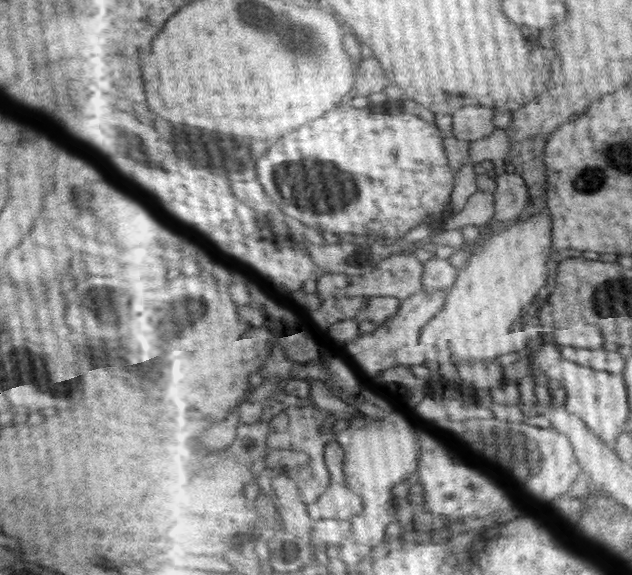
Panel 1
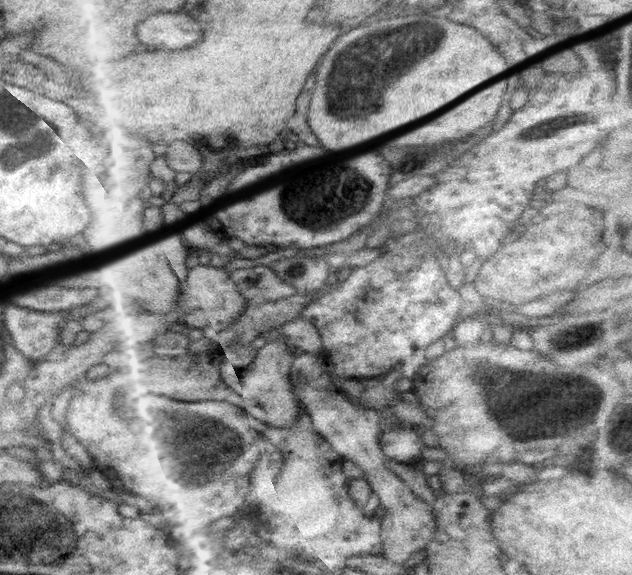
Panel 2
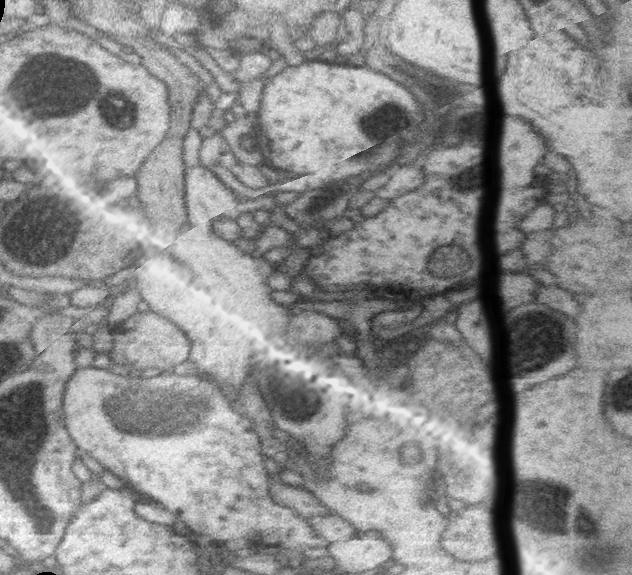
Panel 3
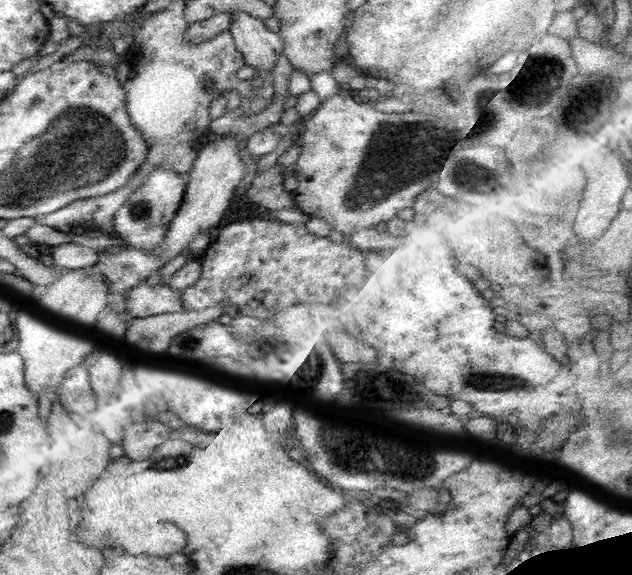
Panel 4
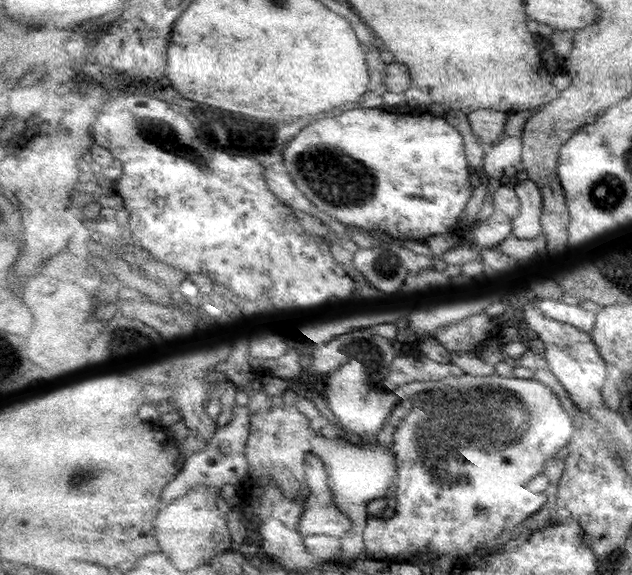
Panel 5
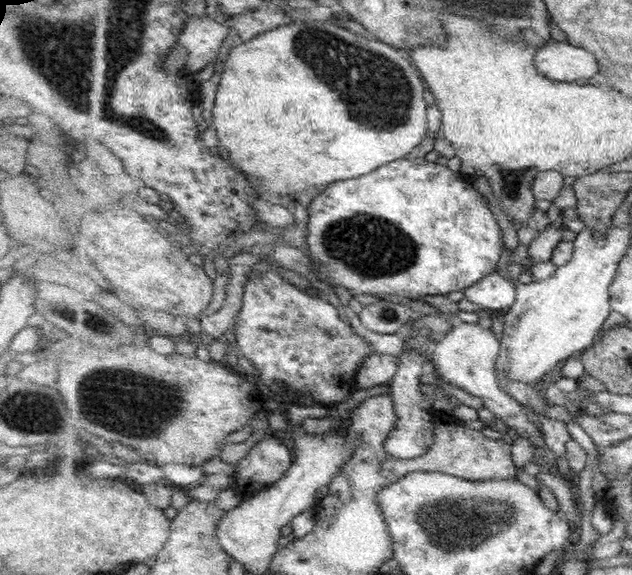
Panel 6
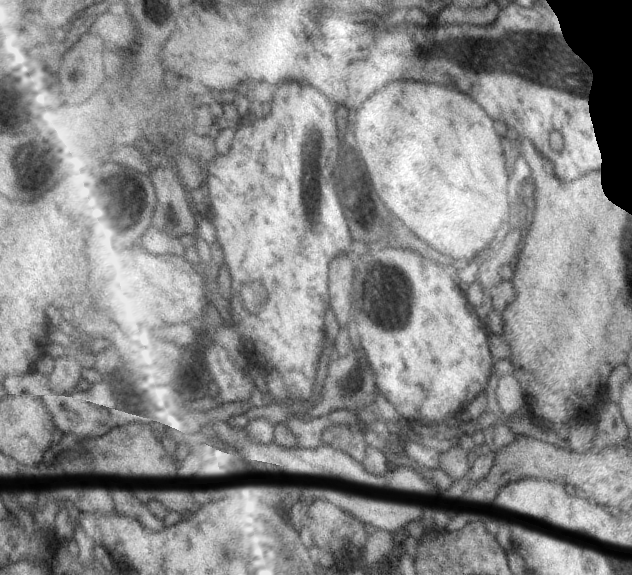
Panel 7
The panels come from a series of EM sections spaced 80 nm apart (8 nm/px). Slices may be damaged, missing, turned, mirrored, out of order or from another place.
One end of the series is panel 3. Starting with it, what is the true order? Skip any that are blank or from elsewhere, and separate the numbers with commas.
3, 7, 5, 1, 4, 2, 6

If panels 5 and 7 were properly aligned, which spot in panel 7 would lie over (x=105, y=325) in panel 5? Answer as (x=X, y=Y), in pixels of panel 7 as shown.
(x=128, y=159)

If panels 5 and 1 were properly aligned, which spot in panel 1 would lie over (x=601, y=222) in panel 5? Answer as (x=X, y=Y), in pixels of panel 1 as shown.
(x=579, y=200)

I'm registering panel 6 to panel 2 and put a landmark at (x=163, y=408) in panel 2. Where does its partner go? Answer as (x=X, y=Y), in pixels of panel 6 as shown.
(x=484, y=487)

